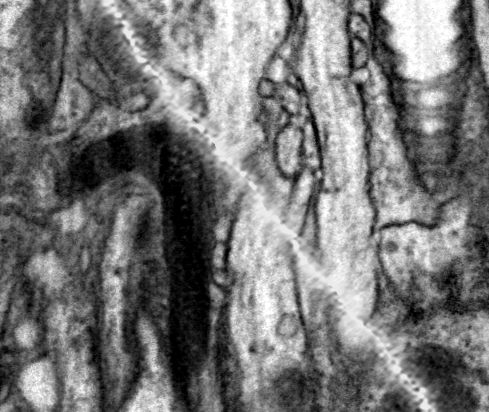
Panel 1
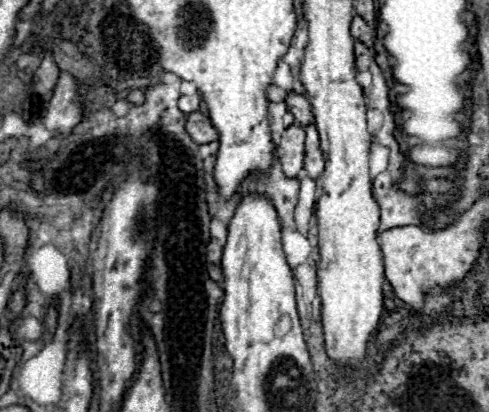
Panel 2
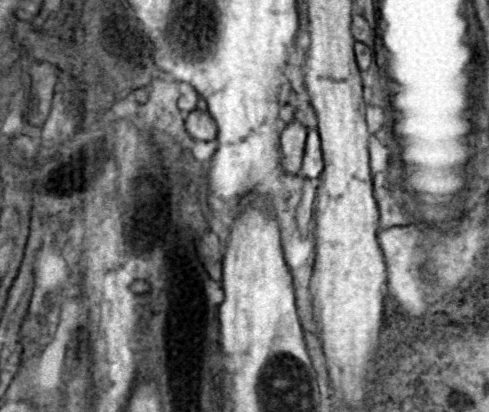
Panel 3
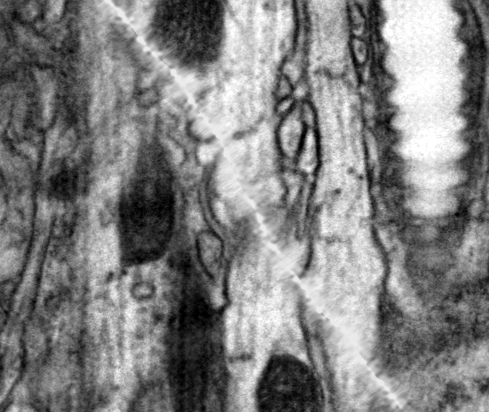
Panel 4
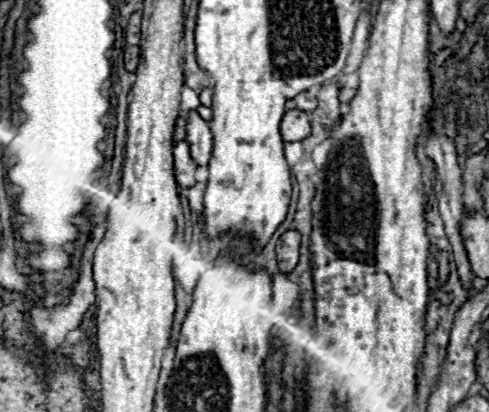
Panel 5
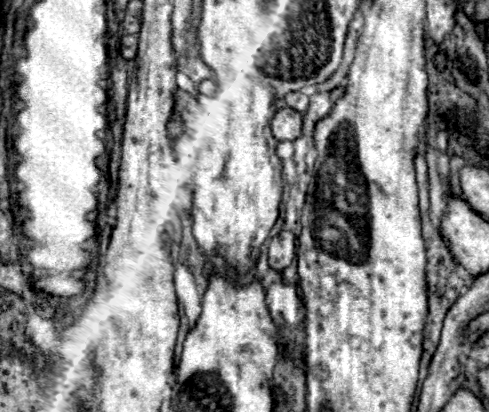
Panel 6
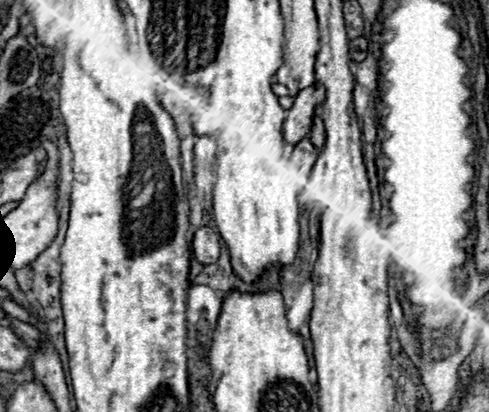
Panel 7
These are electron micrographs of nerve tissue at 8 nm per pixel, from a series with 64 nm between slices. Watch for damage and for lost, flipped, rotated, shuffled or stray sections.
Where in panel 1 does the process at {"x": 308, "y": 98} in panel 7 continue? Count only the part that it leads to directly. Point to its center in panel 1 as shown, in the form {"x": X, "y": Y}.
{"x": 289, "y": 143}

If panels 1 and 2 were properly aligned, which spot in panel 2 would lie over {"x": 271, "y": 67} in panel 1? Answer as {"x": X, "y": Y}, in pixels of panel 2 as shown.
{"x": 274, "y": 71}

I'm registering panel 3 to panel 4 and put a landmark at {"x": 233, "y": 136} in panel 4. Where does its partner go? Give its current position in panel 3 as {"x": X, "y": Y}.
{"x": 239, "y": 138}

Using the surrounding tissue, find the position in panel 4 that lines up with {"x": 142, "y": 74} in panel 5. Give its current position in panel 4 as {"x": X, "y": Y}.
{"x": 349, "y": 66}

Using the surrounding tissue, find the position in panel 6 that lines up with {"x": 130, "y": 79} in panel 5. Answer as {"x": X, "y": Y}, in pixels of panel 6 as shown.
{"x": 127, "y": 69}

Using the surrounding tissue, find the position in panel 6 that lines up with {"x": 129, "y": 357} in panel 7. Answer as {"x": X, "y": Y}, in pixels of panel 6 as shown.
{"x": 360, "y": 359}

